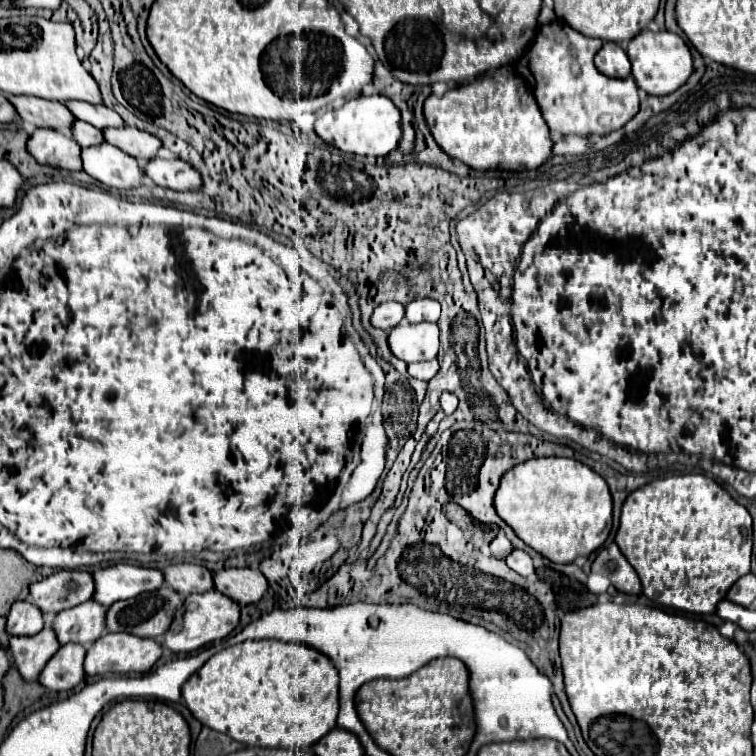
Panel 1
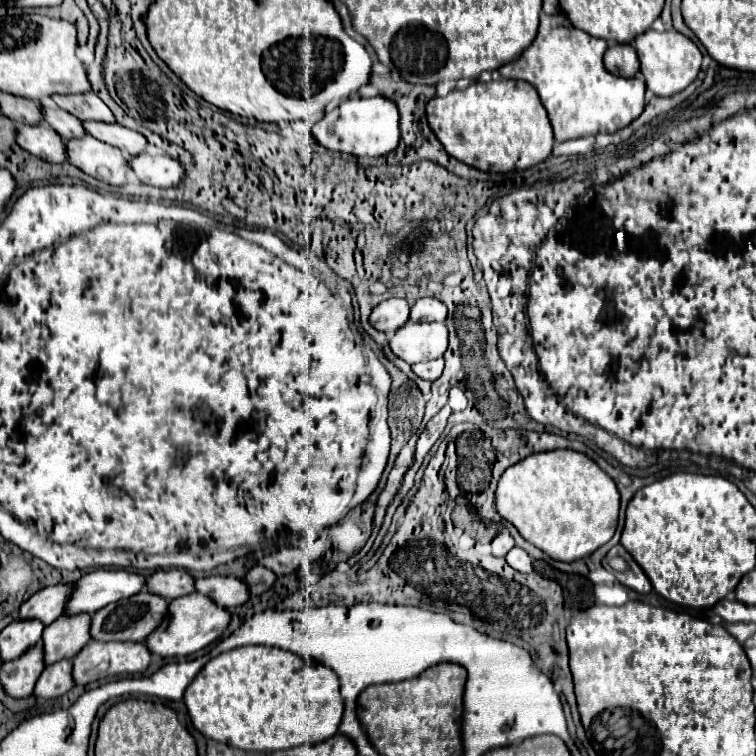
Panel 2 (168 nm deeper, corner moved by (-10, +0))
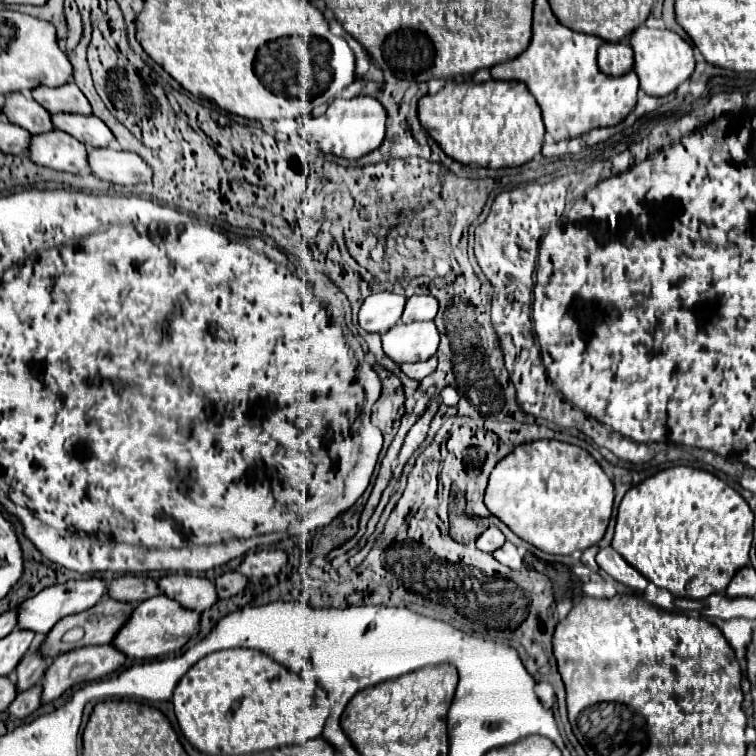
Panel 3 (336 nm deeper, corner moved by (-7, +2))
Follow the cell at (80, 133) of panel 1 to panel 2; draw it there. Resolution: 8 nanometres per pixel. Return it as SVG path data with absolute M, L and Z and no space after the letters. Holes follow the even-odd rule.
M40 104L40 110L42 110L42 116L48 122L48 126L52 130L56 130L56 134L60 134L60 138L70 140L70 138L82 138L86 134L82 128L82 122L76 116L64 112L62 108L58 108L54 104Z

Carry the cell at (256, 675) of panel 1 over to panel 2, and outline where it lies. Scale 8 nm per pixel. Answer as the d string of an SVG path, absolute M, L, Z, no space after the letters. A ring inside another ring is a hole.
M244 646L212 658L186 688L184 704L194 728L202 736L254 752L274 752L302 744L320 744L338 732L344 712L338 676L330 668L272 646Z

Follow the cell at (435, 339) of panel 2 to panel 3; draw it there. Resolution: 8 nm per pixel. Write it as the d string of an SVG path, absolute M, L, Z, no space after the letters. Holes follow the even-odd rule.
M435 322L395 324L381 336L383 352L397 364L427 360L437 352L439 330Z

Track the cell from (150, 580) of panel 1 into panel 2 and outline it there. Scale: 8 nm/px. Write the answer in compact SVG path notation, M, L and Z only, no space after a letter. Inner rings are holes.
M94 570L74 582L72 598L64 608L64 616L72 614L94 614L110 602L130 598L144 588L144 576L128 570Z

